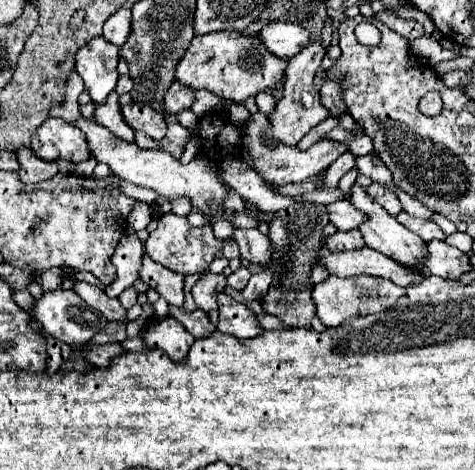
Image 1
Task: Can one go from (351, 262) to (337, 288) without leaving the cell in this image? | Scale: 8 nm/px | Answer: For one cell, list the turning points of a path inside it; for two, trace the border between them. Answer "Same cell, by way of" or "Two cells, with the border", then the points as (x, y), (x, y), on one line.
Two cells, with the border (329, 276), (341, 278), (357, 276), (381, 277), (393, 281), (396, 285), (400, 285), (400, 287), (405, 287)

